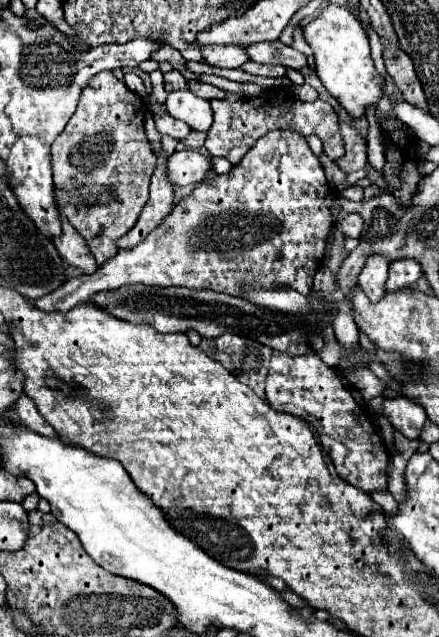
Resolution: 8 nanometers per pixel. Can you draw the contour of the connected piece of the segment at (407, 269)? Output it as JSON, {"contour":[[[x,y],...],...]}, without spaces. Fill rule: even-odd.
{"contour":[[[398,260],[390,264],[390,274],[386,280],[386,292],[394,292],[398,288],[408,288],[422,276],[422,268],[414,260]]]}

